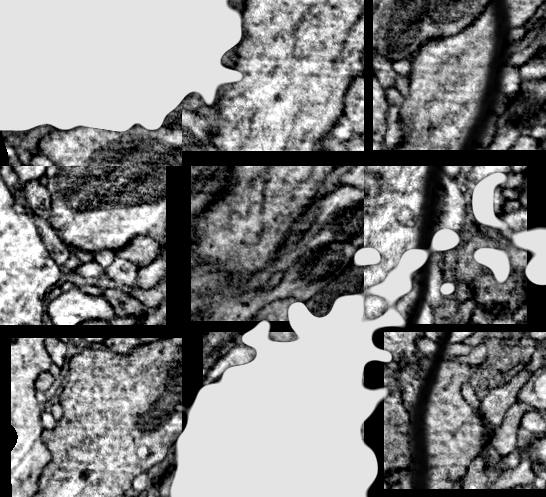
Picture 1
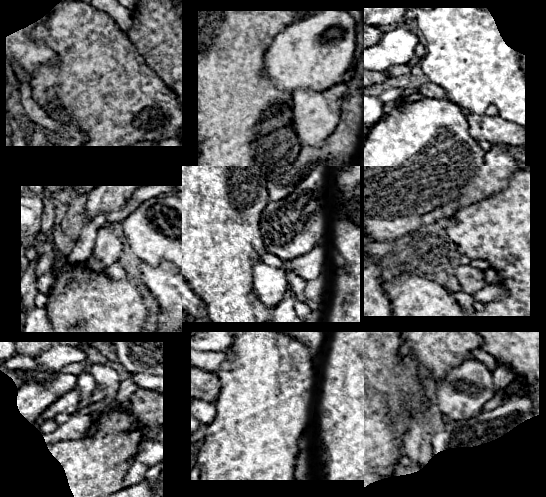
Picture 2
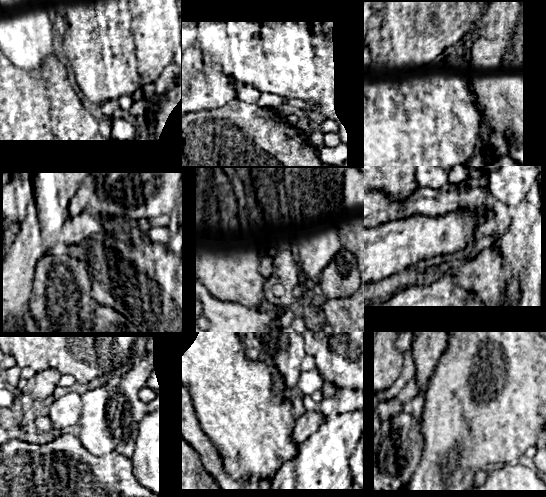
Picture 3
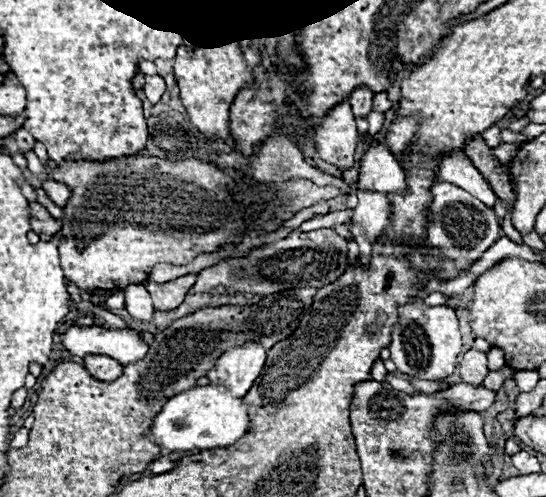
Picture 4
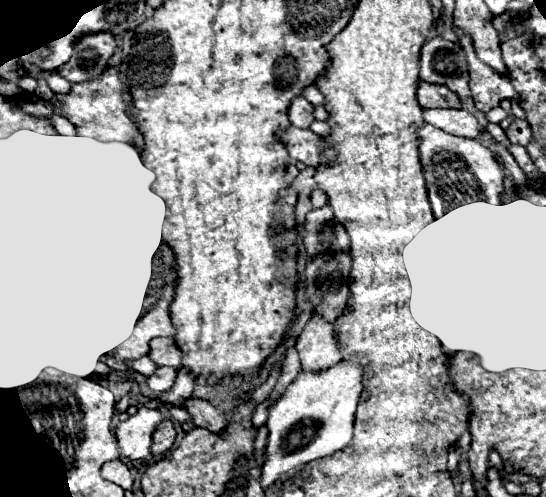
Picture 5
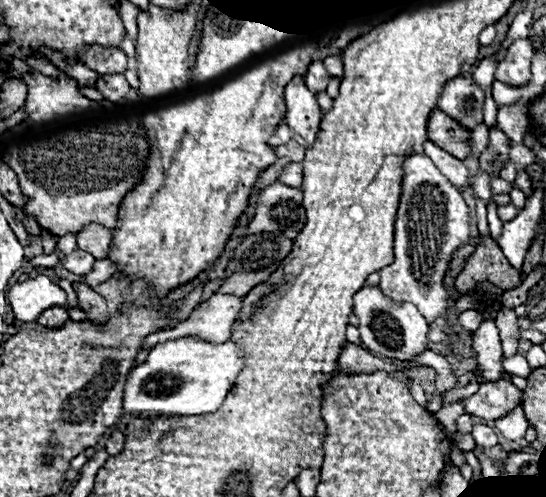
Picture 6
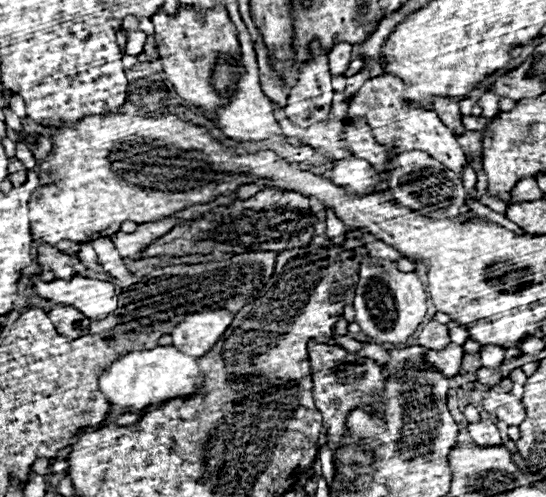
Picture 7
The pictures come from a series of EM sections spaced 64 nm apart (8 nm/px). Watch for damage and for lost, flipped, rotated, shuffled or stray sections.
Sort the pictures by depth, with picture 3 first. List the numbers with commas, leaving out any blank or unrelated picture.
3, 7, 4, 2, 1, 6, 5

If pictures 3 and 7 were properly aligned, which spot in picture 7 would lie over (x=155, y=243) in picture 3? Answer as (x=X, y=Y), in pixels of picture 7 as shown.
(x=332, y=314)

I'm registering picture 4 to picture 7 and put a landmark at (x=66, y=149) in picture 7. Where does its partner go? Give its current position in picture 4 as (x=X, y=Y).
(x=93, y=198)

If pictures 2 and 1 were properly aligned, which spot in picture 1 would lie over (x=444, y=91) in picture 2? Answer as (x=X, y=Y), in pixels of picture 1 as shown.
(x=51, y=247)

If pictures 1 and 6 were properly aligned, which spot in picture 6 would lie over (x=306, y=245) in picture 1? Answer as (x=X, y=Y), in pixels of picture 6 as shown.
(x=234, y=240)

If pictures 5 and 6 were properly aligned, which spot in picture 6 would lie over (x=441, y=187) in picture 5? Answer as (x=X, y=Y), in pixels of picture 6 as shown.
(x=412, y=225)

